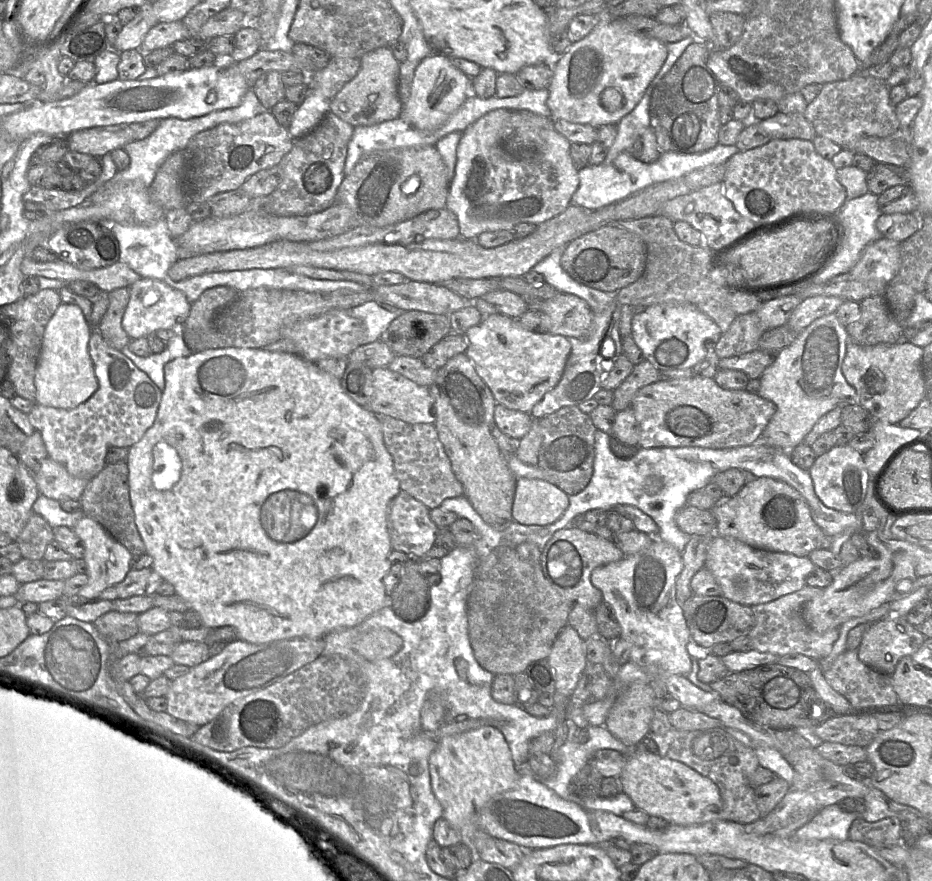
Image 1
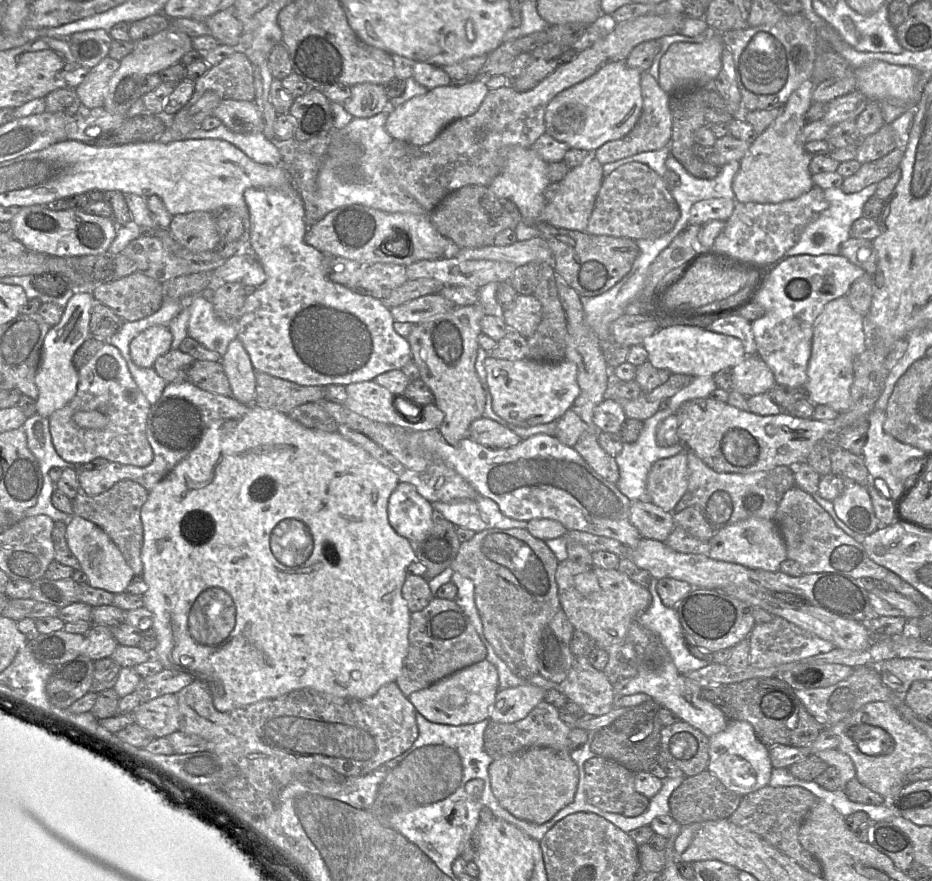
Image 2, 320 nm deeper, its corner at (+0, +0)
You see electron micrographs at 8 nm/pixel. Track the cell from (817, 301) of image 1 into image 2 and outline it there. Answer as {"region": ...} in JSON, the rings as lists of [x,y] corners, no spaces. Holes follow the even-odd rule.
{"region":[[[747,355],[740,364],[732,368],[732,389],[746,397],[767,393],[775,384],[772,371],[758,355]]]}

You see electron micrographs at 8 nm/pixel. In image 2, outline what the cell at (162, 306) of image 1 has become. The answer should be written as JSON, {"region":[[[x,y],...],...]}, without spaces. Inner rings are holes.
{"region":[[[156,325],[147,328],[130,343],[133,362],[141,368],[153,368],[156,359],[171,349],[172,341],[168,327]]]}

